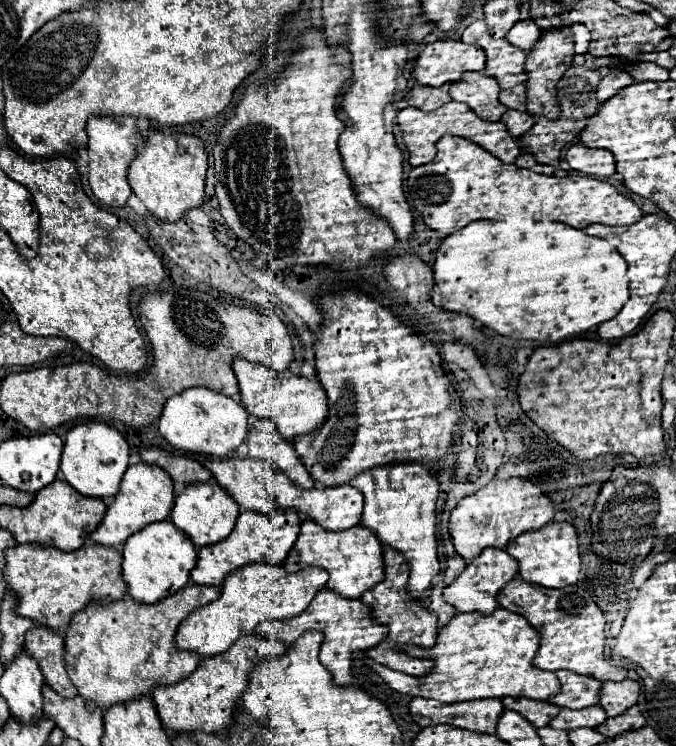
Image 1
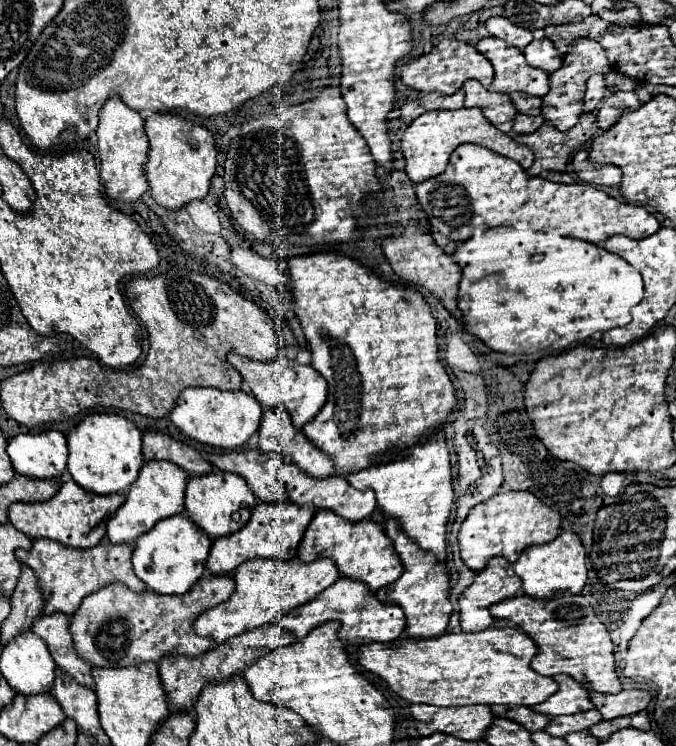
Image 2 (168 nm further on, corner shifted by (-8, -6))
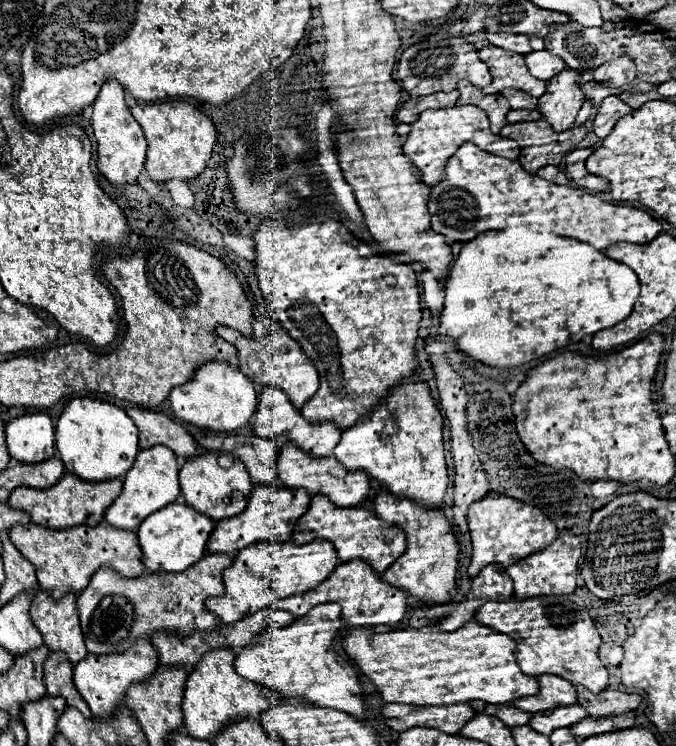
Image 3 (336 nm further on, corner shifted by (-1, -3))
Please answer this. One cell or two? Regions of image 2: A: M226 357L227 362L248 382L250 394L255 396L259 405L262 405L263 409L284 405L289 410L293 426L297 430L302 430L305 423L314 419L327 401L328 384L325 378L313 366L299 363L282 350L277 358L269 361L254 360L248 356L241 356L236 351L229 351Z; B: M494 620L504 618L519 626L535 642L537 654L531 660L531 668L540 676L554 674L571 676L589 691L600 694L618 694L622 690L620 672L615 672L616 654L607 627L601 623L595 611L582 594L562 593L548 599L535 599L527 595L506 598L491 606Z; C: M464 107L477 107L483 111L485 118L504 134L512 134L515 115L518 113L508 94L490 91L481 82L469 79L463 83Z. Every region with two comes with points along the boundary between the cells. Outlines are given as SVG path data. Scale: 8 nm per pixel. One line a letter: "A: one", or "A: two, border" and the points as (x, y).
A: one
B: one
C: one

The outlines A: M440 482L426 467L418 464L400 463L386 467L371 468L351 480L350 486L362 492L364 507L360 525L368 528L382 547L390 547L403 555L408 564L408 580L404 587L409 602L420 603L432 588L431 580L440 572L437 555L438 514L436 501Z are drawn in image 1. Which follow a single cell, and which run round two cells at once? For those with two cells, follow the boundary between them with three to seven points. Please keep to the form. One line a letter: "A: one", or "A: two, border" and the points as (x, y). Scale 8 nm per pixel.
A: one

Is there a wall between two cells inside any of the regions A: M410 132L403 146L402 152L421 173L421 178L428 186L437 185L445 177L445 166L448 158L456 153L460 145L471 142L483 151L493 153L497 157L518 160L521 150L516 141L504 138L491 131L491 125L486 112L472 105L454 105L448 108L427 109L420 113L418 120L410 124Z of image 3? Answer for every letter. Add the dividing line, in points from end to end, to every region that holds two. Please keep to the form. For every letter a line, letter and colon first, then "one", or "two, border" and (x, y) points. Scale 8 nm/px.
A: one

